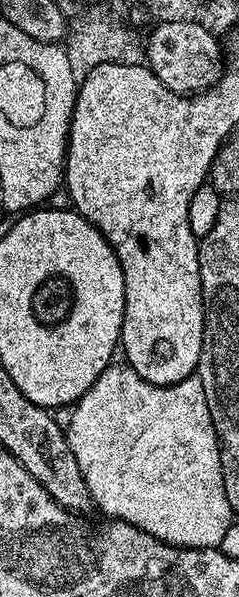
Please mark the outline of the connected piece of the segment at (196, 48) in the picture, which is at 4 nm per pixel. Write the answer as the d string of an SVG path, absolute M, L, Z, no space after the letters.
M191 19L179 23L160 22L153 28L155 28L154 31L152 29L148 34L146 46L149 68L168 90L178 94L185 89L197 89L211 83L217 77L219 73L217 55L223 50L222 44L205 45L205 37L203 37L205 33L201 33L201 39L199 39L199 26L195 22Z

